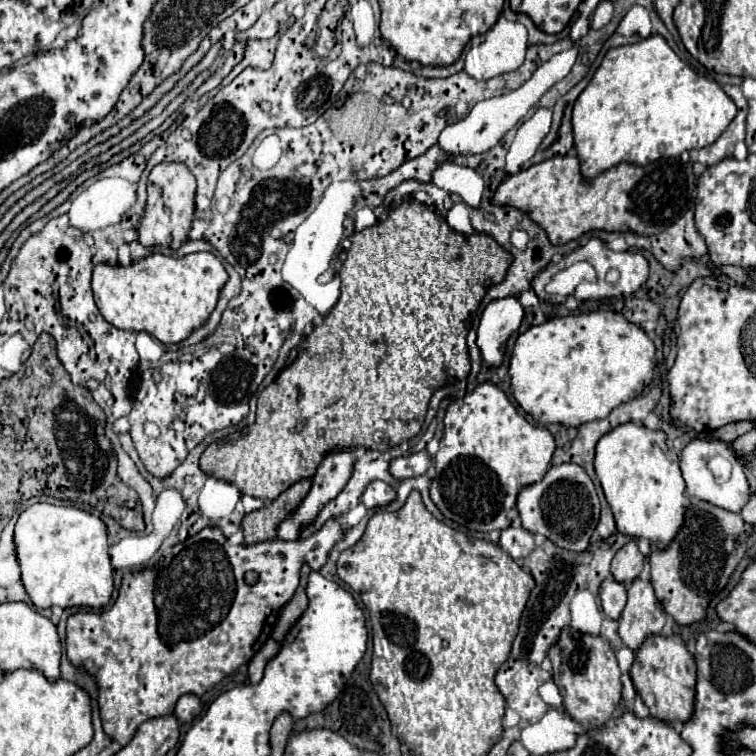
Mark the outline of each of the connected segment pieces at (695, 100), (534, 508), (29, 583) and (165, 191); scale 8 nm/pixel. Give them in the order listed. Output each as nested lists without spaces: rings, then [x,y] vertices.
[[[652,34],[650,38],[636,44],[612,48],[574,104],[572,128],[574,148],[580,160],[580,174],[592,180],[620,162],[648,166],[658,158],[680,156],[686,150],[710,146],[718,140],[734,116],[736,104],[726,96],[718,83],[710,77],[696,74],[684,64],[662,36]]]
[[[570,462],[552,466],[540,482],[526,486],[518,494],[518,512],[522,528],[528,532],[542,532],[544,538],[548,538],[558,548],[584,552],[590,546],[590,536],[600,518],[600,500],[586,470]]]
[[[34,504],[26,508],[14,530],[22,584],[36,608],[104,608],[114,590],[106,526],[100,518],[70,506]]]
[[[158,164],[148,176],[148,202],[138,226],[138,242],[146,248],[164,246],[178,250],[186,242],[194,216],[196,180],[186,164]]]

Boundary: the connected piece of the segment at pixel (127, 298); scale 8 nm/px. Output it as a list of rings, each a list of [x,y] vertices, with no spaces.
[[[196,252],[184,258],[152,254],[132,262],[128,268],[98,264],[92,276],[96,306],[112,326],[148,332],[164,344],[178,344],[204,326],[226,282],[228,272],[210,252]]]

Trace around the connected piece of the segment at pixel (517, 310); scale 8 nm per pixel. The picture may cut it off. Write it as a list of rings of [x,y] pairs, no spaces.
[[[506,298],[506,300],[492,300],[480,320],[478,326],[478,338],[476,344],[480,348],[480,356],[484,366],[496,368],[504,360],[504,348],[510,338],[520,328],[524,310],[518,302],[518,298]]]

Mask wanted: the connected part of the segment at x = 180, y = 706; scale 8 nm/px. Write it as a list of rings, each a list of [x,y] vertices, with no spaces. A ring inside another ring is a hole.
[[[194,694],[182,696],[182,698],[178,700],[178,704],[176,704],[176,710],[174,710],[174,714],[176,714],[176,718],[178,718],[180,722],[192,722],[194,718],[200,716],[200,712],[202,712],[200,700],[198,700]]]

